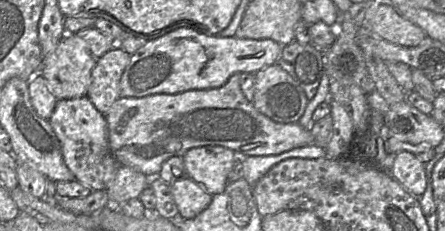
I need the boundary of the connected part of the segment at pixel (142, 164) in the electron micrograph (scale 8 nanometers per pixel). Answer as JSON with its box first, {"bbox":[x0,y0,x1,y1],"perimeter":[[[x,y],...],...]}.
{"bbox":[105,72,313,177],"perimeter":[[[236,72],[231,75],[228,81],[221,87],[210,89],[193,89],[177,94],[152,94],[145,97],[120,97],[117,99],[105,116],[108,127],[108,141],[110,150],[120,166],[131,167],[147,177],[157,177],[162,165],[171,157],[183,157],[183,155],[191,148],[201,146],[222,146],[234,151],[239,157],[246,156],[273,156],[294,148],[303,147],[313,144],[313,135],[311,132],[302,127],[298,122],[279,123],[275,122],[267,116],[260,113],[244,96],[240,88],[240,79],[242,72]]]}

